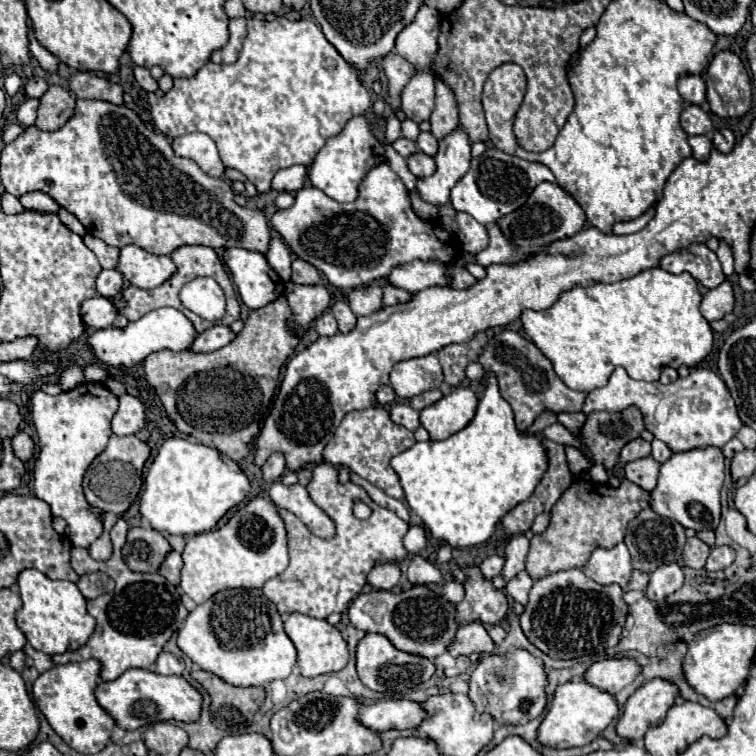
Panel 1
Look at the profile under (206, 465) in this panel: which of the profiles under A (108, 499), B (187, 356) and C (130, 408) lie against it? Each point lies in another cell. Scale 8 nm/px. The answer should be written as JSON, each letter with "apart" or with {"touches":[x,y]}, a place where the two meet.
{"A":{"touches":[141,488]},"B":{"touches":[210,446]},"C":"apart"}

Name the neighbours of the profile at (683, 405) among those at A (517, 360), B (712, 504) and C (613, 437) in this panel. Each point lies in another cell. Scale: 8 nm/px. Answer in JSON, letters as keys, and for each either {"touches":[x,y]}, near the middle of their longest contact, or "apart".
{"A":{"touches":[584,401]},"B":{"touches":[698,447]},"C":{"touches":[641,414]}}

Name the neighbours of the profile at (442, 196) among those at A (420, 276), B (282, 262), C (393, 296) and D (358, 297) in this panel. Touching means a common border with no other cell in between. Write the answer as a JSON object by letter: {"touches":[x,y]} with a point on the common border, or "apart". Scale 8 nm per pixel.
{"A":"apart","B":"apart","C":"apart","D":"apart"}

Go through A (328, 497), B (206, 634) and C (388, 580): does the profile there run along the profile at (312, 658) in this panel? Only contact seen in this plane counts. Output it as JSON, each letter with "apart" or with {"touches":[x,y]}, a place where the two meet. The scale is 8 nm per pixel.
{"A":{"touches":[306,614]},"B":{"touches":[291,641]},"C":"apart"}

